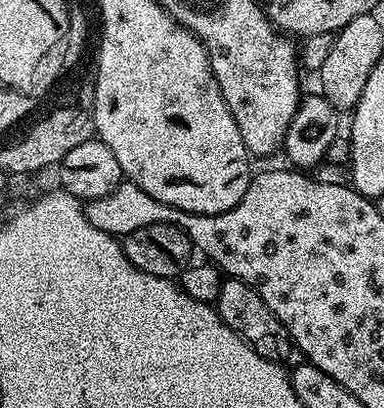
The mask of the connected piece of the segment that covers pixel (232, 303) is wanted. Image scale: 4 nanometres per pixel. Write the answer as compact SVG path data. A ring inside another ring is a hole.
M226 276L219 287L215 308L221 322L227 327L231 327L231 331L235 331L243 338L256 353L263 355L263 359L271 359L271 363L282 367L306 364L303 351L299 351L299 347L291 339L287 327L283 327L283 323L279 323L279 319L271 311L271 307L267 307L267 303L263 303L257 289L251 288L250 285L239 279Z

